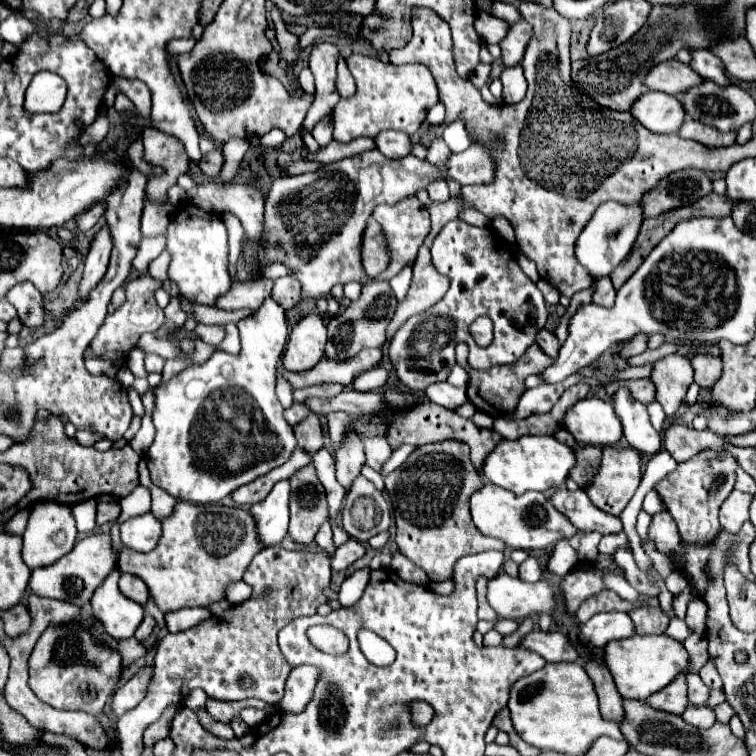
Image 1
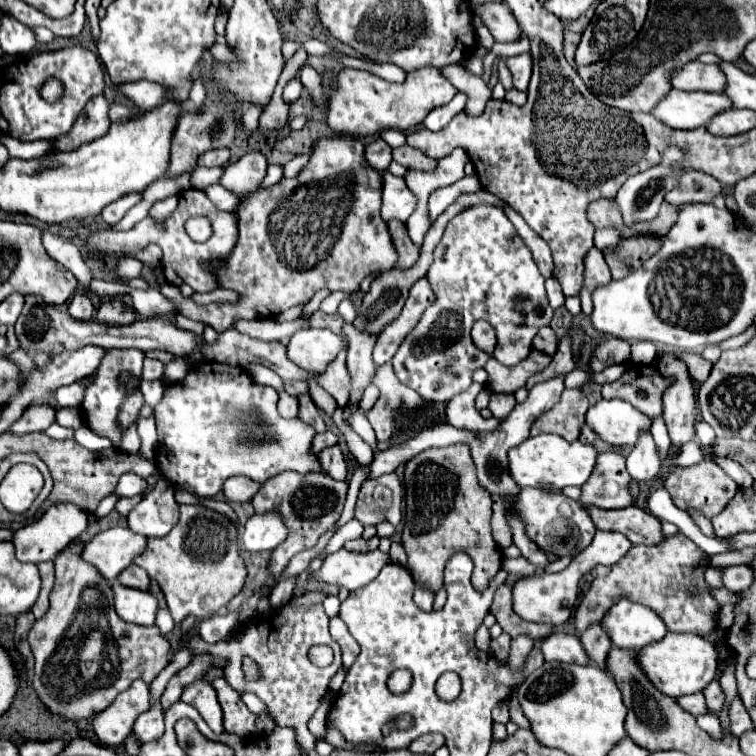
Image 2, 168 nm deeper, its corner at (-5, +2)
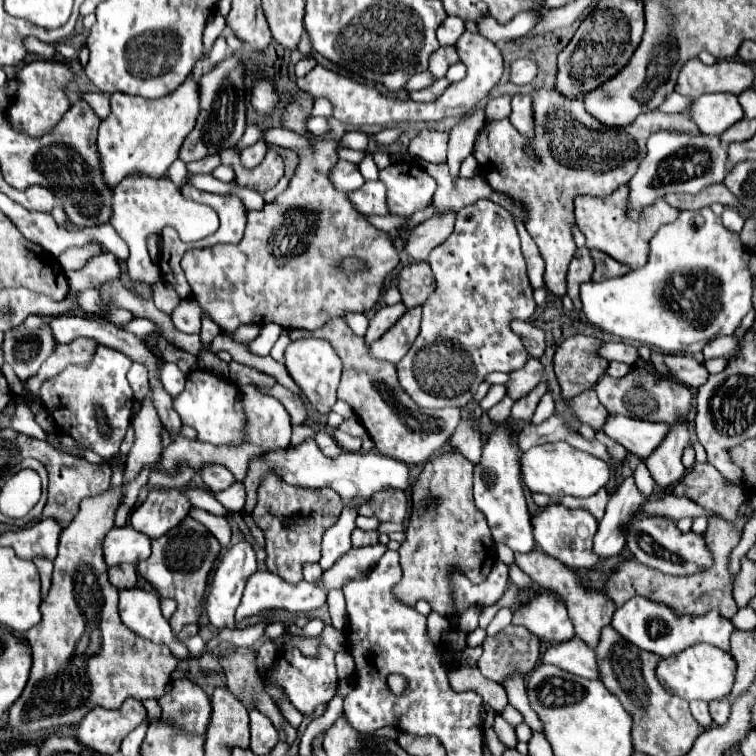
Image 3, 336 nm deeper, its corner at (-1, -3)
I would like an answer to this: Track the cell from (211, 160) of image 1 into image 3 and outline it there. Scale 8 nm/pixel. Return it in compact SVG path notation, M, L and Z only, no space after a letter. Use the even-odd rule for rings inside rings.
M211 154L211 156L205 156L205 158L197 160L197 162L187 164L187 170L191 174L211 174L219 164L221 164L221 158L217 154Z

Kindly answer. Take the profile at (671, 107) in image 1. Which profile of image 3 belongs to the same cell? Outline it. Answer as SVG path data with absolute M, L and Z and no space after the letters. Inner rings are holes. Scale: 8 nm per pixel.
M703 94L693 98L683 110L703 134L719 136L729 126L733 126L741 116L741 104L733 94Z

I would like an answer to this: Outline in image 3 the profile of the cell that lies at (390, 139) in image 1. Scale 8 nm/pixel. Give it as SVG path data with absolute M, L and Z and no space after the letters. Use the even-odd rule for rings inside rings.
M347 160L337 162L331 178L333 178L333 184L337 186L337 190L341 190L341 192L355 192L365 184L365 178L359 172L359 164L347 162Z

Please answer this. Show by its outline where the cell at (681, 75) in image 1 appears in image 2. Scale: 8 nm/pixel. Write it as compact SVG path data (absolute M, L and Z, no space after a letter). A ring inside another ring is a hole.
M701 61L687 63L681 71L673 73L673 87L681 91L725 91L725 73L719 65L705 65Z

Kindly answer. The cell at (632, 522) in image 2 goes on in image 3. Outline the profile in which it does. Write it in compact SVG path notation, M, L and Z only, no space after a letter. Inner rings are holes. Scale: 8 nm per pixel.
M633 518L625 530L625 540L627 540L629 552L641 564L657 568L663 574L685 576L685 574L695 574L699 570L705 570L713 564L703 538L693 532L687 532L687 534L679 532L675 522L671 522L669 518L643 518L643 520Z

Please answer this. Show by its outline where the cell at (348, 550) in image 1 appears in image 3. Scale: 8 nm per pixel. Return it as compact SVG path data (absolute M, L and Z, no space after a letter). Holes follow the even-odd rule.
M353 530L353 534L351 534L351 544L355 546L355 548L361 548L361 546L373 546L373 544L377 544L379 542L379 534L375 532L375 530L371 530L371 532L363 532L363 530Z

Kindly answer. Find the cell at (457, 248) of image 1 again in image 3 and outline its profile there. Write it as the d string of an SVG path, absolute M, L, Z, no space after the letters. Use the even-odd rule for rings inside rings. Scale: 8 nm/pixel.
M477 200L457 212L451 236L435 246L429 254L429 264L435 274L435 290L423 304L421 332L403 360L397 364L401 388L421 408L467 406L473 392L489 372L513 372L525 366L527 350L521 338L511 330L511 322L521 318L529 322L537 310L533 288L527 276L527 262L521 252L521 242L511 214L491 200Z

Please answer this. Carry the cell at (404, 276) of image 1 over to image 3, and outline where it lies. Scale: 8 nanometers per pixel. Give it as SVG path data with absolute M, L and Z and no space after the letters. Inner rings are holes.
M395 162L379 172L381 182L387 186L387 205L401 216L427 208L437 190L437 182L413 162Z

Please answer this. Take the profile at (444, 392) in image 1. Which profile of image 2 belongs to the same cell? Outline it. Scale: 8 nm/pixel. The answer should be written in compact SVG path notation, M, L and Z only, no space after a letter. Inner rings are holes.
M473 383L465 393L455 395L449 401L447 417L451 425L461 429L471 429L471 431L493 431L501 423L499 419L493 419L493 417L489 419L481 417L481 413L475 407L475 397L479 391L481 391L481 385Z

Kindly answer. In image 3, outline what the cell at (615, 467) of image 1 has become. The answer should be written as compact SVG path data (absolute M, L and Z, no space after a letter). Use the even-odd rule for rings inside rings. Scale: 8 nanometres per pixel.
M601 488L591 498L561 498L561 502L565 506L569 506L569 508L583 508L583 510L591 512L597 520L601 520L605 516L605 508L607 508L607 502L609 502L609 494L607 494L607 488Z

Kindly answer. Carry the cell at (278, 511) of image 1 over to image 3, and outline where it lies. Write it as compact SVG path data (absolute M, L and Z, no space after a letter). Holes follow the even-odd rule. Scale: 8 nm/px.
M241 540L239 544L231 546L219 560L219 566L215 568L213 576L211 576L211 582L209 582L209 592L207 592L207 604L205 604L205 610L207 610L207 616L209 616L209 622L217 628L235 628L235 610L241 602L241 594L243 594L243 588L245 588L245 582L249 578L249 574L253 574L257 570L257 556L255 556L255 548L251 542L247 540Z

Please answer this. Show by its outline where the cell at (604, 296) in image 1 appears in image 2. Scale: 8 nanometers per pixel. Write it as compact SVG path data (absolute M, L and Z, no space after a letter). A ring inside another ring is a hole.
M597 247L589 249L589 253L585 255L585 277L583 277L583 287L579 293L585 315L591 315L591 291L597 285L607 285L609 281L611 281L611 273L603 259L603 253Z

